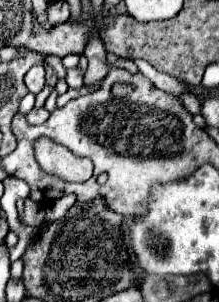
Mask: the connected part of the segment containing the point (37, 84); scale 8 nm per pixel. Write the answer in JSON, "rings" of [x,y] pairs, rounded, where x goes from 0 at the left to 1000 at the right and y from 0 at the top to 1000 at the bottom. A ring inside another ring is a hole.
{"rings":[[[151,219],[114,252],[114,278],[123,278],[132,305],[178,311],[205,285],[205,225],[196,219]]]}

